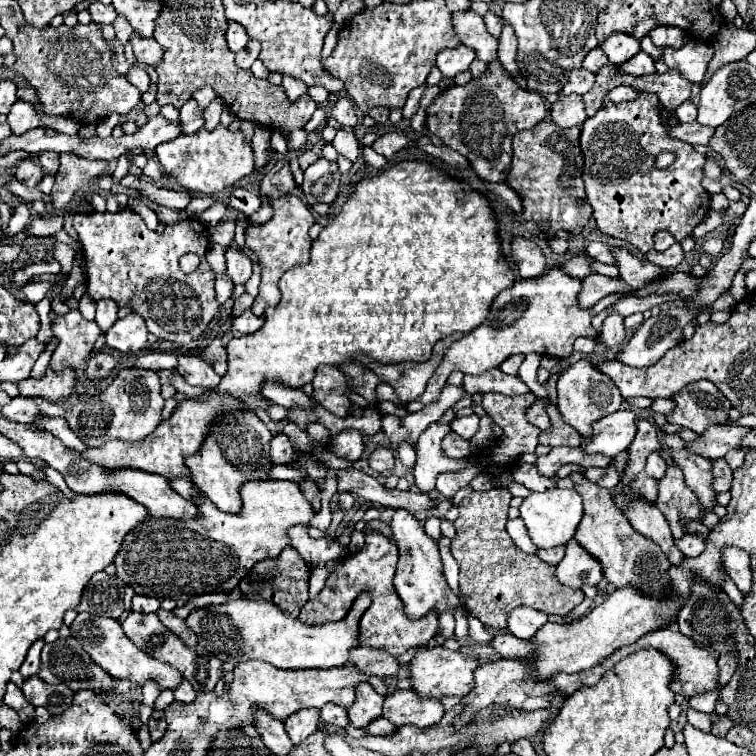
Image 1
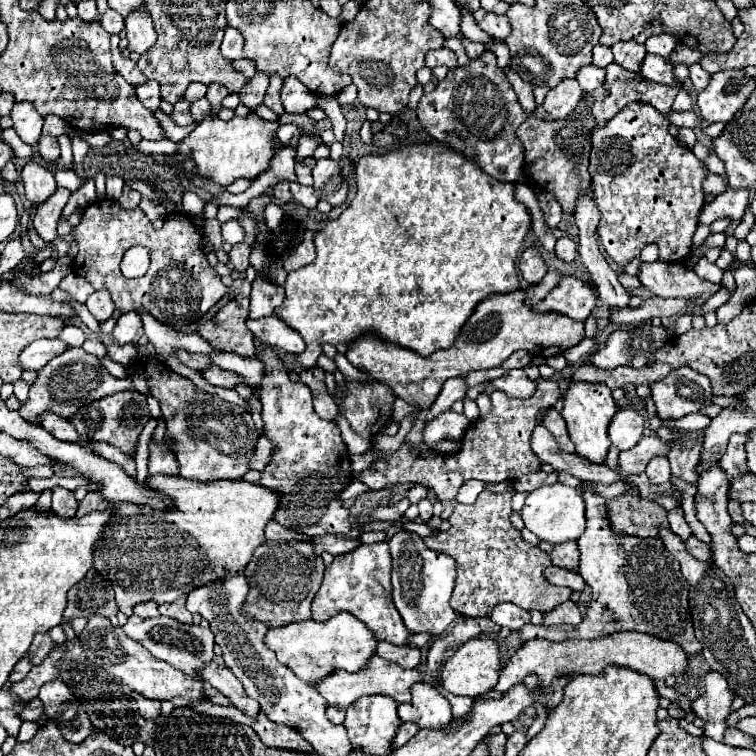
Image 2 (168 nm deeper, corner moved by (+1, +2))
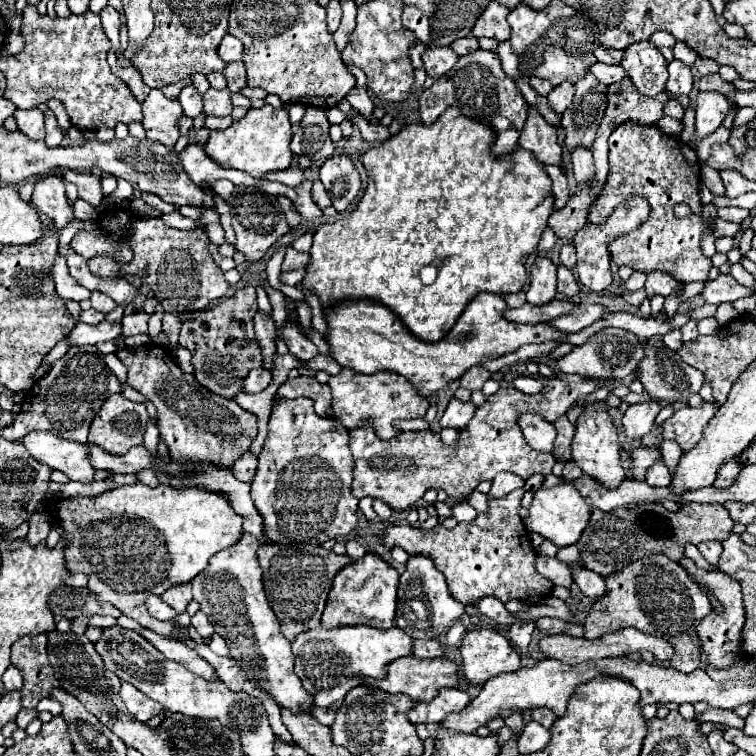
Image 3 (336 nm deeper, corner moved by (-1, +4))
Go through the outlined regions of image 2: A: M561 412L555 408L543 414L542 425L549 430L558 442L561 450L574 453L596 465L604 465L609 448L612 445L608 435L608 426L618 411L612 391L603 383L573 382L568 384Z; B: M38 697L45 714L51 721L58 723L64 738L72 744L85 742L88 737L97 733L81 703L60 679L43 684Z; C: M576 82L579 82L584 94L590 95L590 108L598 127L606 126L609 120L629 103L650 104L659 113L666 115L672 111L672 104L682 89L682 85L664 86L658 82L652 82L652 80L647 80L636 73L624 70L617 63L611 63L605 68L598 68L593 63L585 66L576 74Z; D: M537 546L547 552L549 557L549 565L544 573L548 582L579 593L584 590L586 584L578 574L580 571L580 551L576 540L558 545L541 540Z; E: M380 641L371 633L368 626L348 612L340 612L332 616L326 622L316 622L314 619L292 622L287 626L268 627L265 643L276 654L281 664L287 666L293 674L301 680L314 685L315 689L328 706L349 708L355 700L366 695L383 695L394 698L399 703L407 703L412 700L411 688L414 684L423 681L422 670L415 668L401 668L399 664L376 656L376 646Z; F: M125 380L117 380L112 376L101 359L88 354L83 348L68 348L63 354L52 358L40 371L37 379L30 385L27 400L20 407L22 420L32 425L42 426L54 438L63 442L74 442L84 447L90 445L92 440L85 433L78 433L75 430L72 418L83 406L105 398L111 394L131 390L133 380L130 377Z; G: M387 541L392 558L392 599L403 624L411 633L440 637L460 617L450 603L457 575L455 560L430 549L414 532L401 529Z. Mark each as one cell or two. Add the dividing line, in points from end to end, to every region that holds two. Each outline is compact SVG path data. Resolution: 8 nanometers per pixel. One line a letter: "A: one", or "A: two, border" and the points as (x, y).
A: two, border (560, 412), (566, 425), (567, 433), (574, 446), (574, 452)
B: one
C: two, border (605, 68), (605, 80), (590, 95)
D: two, border (549, 564), (551, 563), (577, 572)
E: two, border (375, 656), (366, 663), (363, 669), (351, 672), (336, 669), (321, 678), (314, 685)
F: two, border (71, 421), (54, 413), (44, 412), (39, 417), (42, 425)
G: one

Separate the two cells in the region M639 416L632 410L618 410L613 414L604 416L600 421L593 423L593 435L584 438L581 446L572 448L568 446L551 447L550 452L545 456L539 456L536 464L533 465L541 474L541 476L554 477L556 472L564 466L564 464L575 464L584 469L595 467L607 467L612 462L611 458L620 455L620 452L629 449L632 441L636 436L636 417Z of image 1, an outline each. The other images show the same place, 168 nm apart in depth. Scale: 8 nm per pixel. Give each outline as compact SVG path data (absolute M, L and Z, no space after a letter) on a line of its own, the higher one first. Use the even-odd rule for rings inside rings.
M618 410L593 423L593 435L584 438L581 448L584 454L615 458L620 452L629 449L636 436L636 417L632 410Z
M568 446L551 447L550 452L545 456L539 456L536 464L533 465L541 476L554 477L556 472L564 464L575 464L584 469L595 467L607 467L612 462L611 458L601 455L587 455L581 448Z

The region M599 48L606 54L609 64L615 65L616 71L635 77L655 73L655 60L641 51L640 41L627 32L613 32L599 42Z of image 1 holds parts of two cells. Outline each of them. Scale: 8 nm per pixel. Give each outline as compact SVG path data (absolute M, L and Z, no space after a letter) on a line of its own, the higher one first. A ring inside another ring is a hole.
M613 32L604 41L599 42L599 48L604 51L609 64L612 65L622 64L641 52L640 41L627 32Z
M638 52L631 59L622 64L615 65L616 71L624 72L635 77L653 75L655 73L655 60L646 52Z

